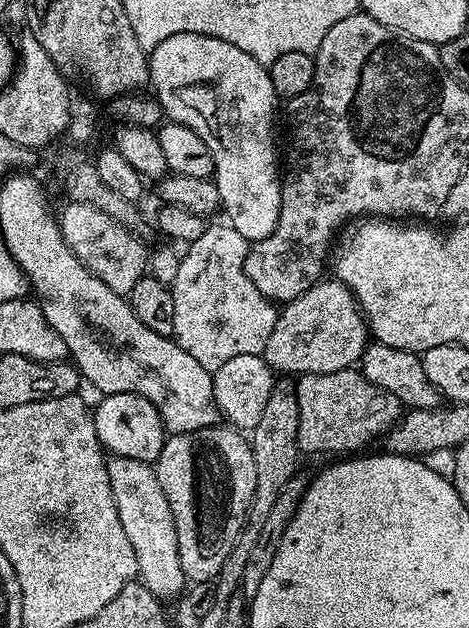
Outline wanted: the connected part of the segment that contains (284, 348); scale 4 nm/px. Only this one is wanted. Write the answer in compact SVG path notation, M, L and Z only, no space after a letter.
M321 279L277 312L262 356L280 375L333 373L353 368L369 344L368 323L352 290L335 279Z

